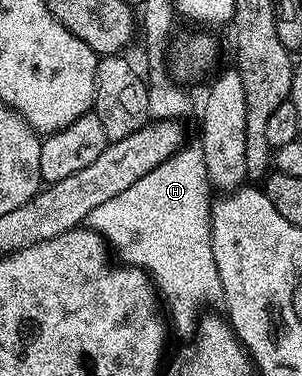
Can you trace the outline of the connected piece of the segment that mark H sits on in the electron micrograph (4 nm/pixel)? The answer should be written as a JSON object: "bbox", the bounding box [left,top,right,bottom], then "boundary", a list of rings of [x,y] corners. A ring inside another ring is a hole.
{"bbox":[86,139,223,340],"boundary":[[[191,139],[179,149],[177,154],[154,167],[148,174],[133,182],[124,193],[109,198],[104,205],[97,206],[86,218],[86,225],[107,241],[114,255],[128,267],[142,269],[152,279],[160,297],[165,298],[169,308],[169,322],[172,331],[181,340],[195,335],[195,328],[201,309],[207,304],[218,305],[223,298],[221,278],[214,261],[211,230],[212,201],[210,180],[205,166],[202,143]]]}

